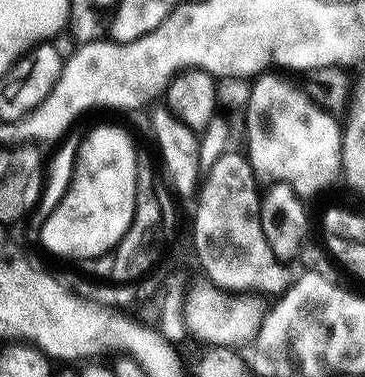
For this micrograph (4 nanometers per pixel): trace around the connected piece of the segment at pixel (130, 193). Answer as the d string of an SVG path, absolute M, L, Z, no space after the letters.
M97 126L90 134L86 133L66 194L40 223L42 244L51 253L73 260L99 257L116 250L135 212L138 157L132 136L121 126Z

